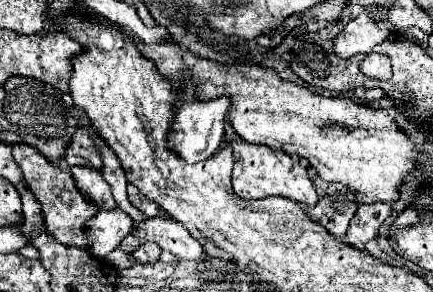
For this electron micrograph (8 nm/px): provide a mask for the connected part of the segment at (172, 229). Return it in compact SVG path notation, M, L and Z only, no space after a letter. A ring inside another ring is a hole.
M162 216L148 218L140 226L132 226L130 234L118 246L130 254L146 240L164 246L164 250L176 254L178 260L200 260L202 256L200 242L194 240L182 224Z

